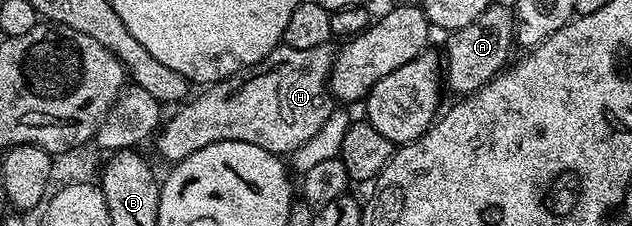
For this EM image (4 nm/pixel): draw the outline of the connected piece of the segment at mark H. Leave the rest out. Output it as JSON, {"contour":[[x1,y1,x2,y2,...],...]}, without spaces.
{"contour":[[330,42,319,44,317,48,288,48,279,44,272,52,268,52,268,56,264,56,264,60,239,74,228,76,222,82,207,85,203,94,195,93,181,103,167,124,165,121,157,131,152,145,169,164,183,162,192,156,192,152,200,152,200,148,208,148,208,144,221,142,256,144,256,148,264,148,279,156,293,155,324,126,328,116,335,113,336,102,330,92,330,69,336,53,335,47,332,47]]}

